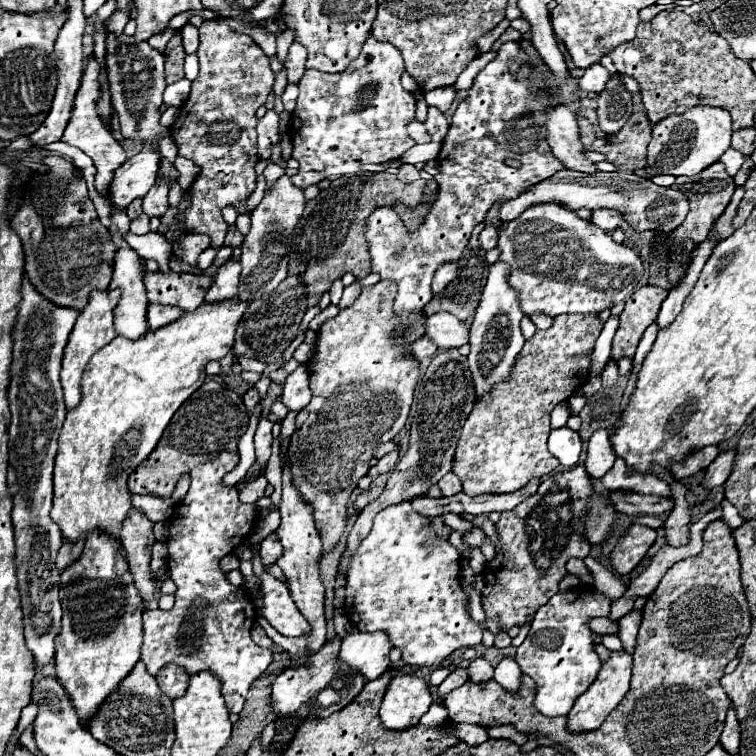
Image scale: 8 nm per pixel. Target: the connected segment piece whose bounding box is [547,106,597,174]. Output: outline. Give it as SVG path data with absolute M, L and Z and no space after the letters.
M567 106L551 108L547 114L547 142L553 150L553 154L571 170L593 174L597 172L597 166L593 160L587 160L583 156L585 148L579 138L579 124L577 116L569 112Z

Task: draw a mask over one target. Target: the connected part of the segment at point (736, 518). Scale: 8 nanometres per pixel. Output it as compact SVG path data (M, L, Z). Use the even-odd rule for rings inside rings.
M721 502L721 506L723 506L723 520L731 526L731 528L739 528L745 520L741 520L741 516L739 516L739 512L737 512L737 508L733 506L733 504L729 504L729 502Z

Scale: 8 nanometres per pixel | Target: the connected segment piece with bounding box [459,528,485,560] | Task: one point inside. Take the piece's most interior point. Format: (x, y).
(475, 537)

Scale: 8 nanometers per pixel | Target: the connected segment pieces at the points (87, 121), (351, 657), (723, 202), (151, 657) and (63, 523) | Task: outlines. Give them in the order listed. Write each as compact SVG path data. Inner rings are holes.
M91 56L91 58L89 58L89 64L87 64L87 68L85 68L85 72L83 72L81 88L79 88L79 92L77 92L77 96L75 96L73 116L71 116L69 124L67 124L67 130L65 130L65 134L63 134L61 140L67 142L67 144L71 144L71 146L81 148L87 156L91 156L91 160L93 160L93 164L95 164L95 168L97 168L95 188L97 188L97 190L107 198L107 202L109 202L107 186L109 186L109 182L111 182L111 178L113 178L113 172L125 162L127 156L125 156L125 150L121 148L121 144L113 138L109 126L101 120L101 116L99 116L99 112L97 112L97 108L95 108L97 100L101 98L99 72L101 72L101 66L99 66L99 62L95 60L95 56Z
M355 632L343 638L339 656L367 680L375 680L389 670L391 648L387 632Z
M717 162L717 164L709 166L709 168L705 168L703 172L699 172L697 174L697 182L693 182L689 178L677 178L675 188L681 188L685 192L685 196L689 196L691 210L689 210L685 222L669 236L669 242L681 242L681 240L703 242L709 236L715 220L723 214L723 210L727 208L727 204L729 204L729 200L733 196L733 190L735 190L733 178L727 174L725 166L721 162Z
M221 452L215 460L191 470L191 488L183 502L177 504L169 518L169 562L167 570L177 584L175 606L169 612L145 610L143 628L145 640L141 660L149 674L157 674L169 662L183 666L189 674L209 670L223 682L225 704L231 714L243 710L249 686L271 664L271 650L257 646L251 640L251 628L257 616L251 594L229 584L219 562L245 542L251 528L259 520L259 510L253 504L241 504L235 486L225 486L223 476L239 464L239 454Z
M239 298L213 304L203 302L197 310L183 312L181 318L173 320L171 324L145 332L145 336L139 340L117 336L87 362L81 378L81 402L77 408L67 410L67 418L59 434L59 452L55 458L51 518L61 528L63 538L77 540L77 536L95 528L119 536L121 522L131 508L131 492L127 488L129 474L153 452L179 406L205 382L207 362L211 358L221 360L229 354L235 344L237 324L247 306L249 302Z

